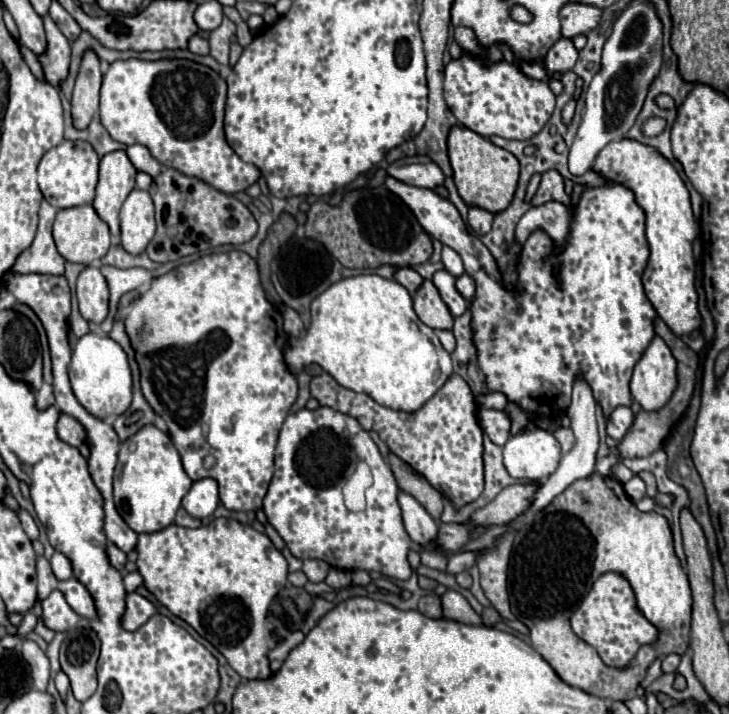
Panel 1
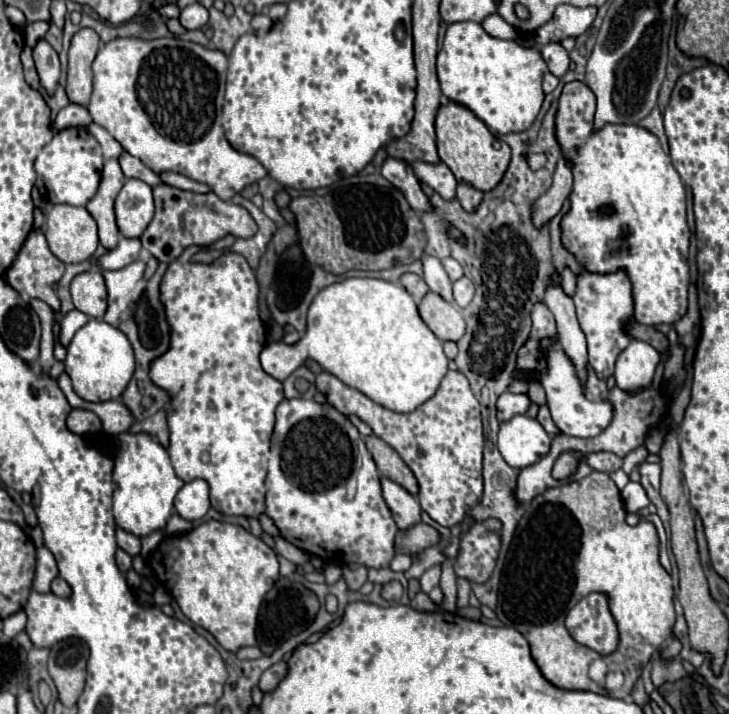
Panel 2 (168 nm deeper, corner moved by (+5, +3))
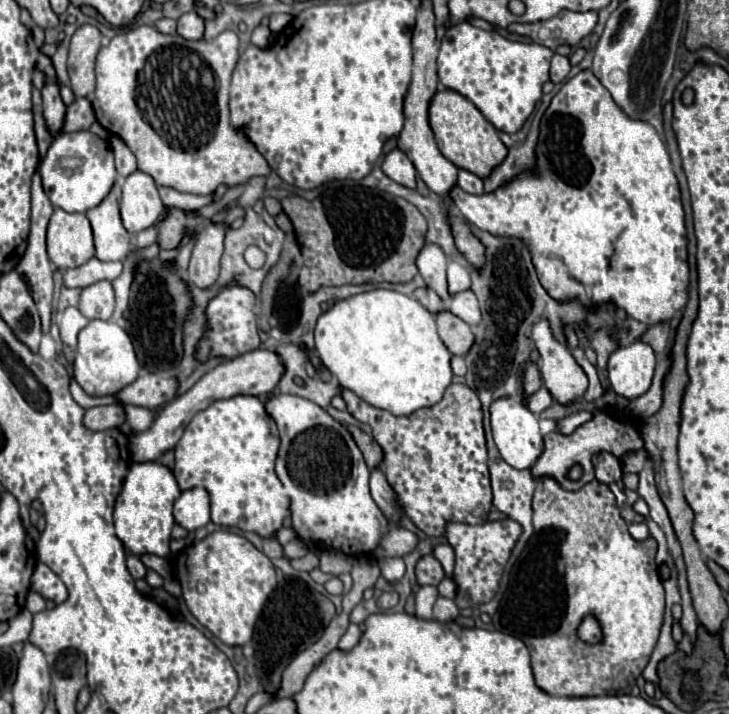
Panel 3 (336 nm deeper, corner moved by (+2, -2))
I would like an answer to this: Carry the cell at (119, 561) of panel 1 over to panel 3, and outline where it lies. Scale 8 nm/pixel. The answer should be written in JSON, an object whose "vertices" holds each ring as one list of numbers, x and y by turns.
{"vertices":[[127,552,127,570,129,570,129,574,137,580,137,578,143,578,145,576,145,572,147,572,147,568,143,566,143,562,139,560,139,556,135,556,135,554,131,554,131,552]]}

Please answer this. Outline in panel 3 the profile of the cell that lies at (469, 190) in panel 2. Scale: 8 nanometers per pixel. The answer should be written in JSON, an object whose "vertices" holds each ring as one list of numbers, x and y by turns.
{"vertices":[[459,170,457,184,459,184,459,188,463,188,469,194,483,194,483,180,467,170]]}

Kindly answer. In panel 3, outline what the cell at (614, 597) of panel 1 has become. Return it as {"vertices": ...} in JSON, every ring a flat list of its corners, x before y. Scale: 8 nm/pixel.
{"vertices":[[589,614,581,620,579,628,577,628,577,636,587,642,587,644,599,644,603,640,603,632,601,632,601,626,599,626,599,620]]}

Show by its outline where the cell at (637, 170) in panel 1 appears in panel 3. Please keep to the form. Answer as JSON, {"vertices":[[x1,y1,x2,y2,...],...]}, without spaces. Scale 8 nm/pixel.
{"vertices":[[583,70,577,76,573,76,571,80,567,80,561,90,553,96,551,106,547,108,543,120,541,120,541,134,539,134,539,142,537,142,537,170,535,172,525,172,519,178,515,178,513,182,509,182,503,188,497,188,491,194,481,194,481,196,473,196,467,194,463,190,459,190,459,186,453,186,449,192,449,202,455,208,455,212,459,212,469,224,487,230,491,234,497,236,515,236,521,238,533,254,533,264,537,268,539,280,543,284,543,288,557,300,569,300,569,298,579,298,583,304,589,304,589,300,593,300,595,304,605,304,605,302,615,302,619,308,623,308,631,318,653,326,653,324,661,324,673,318,673,314,681,308,685,308,687,300,689,300,689,264,687,264,687,230,685,230,685,210,681,204,681,192,679,192,679,182,671,170,671,162,669,162,669,154,665,144,661,142,659,134,655,132,655,128,649,122,641,122,641,120,631,120,627,118,613,102,611,94,601,86,601,82,593,76,591,70]]}

